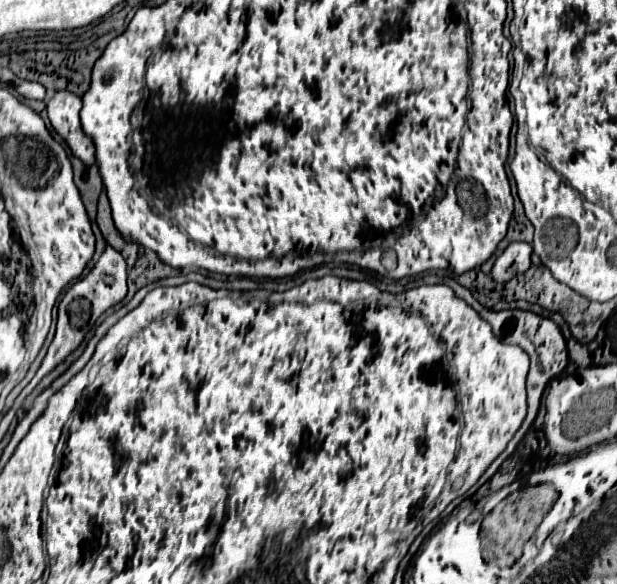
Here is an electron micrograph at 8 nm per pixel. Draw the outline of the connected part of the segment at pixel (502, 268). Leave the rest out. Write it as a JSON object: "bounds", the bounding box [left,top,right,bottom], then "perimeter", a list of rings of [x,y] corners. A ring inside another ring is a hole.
{"bounds":[492,242,532,282],"perimeter":[[[512,242],[508,248],[498,256],[494,268],[492,268],[492,278],[496,282],[506,282],[514,278],[516,274],[524,274],[532,266],[532,244],[528,242]]]}

